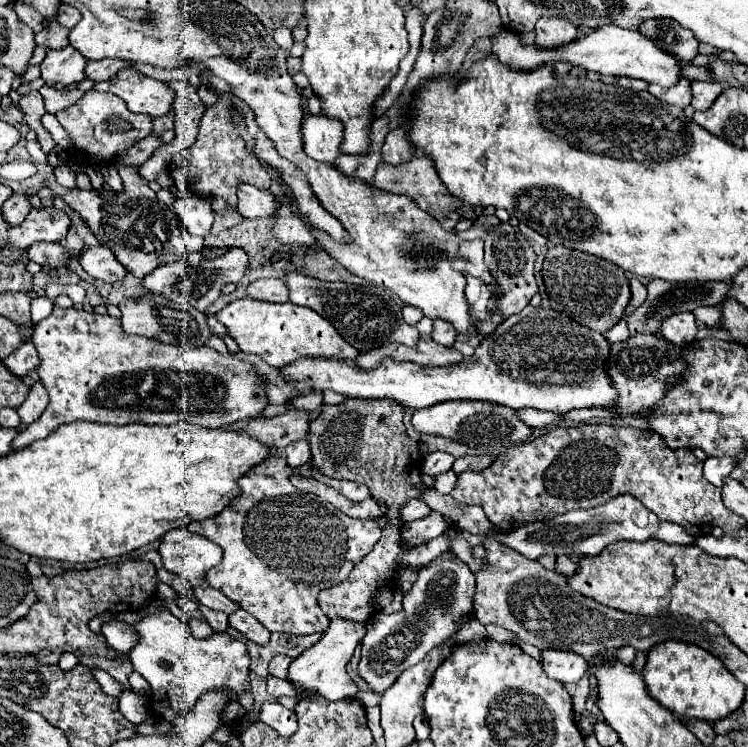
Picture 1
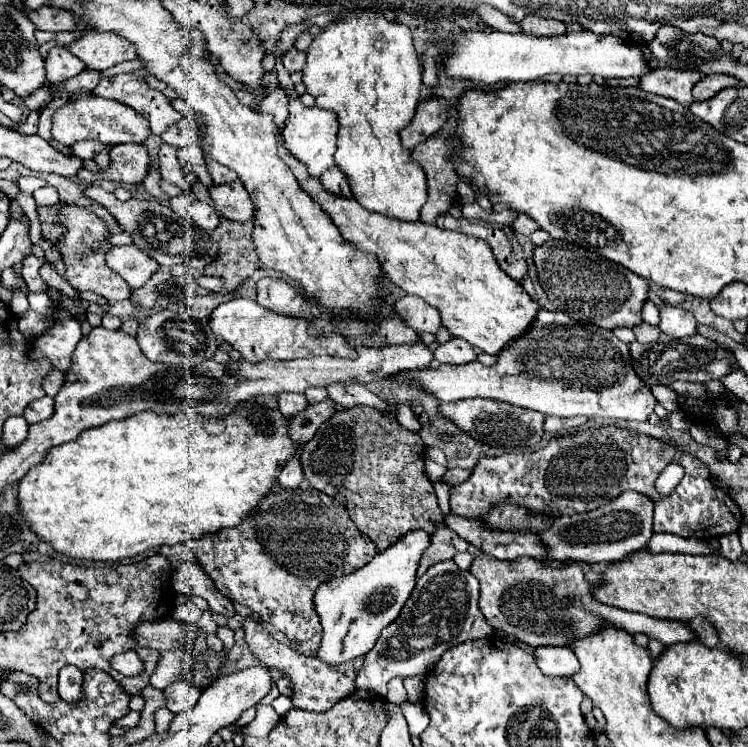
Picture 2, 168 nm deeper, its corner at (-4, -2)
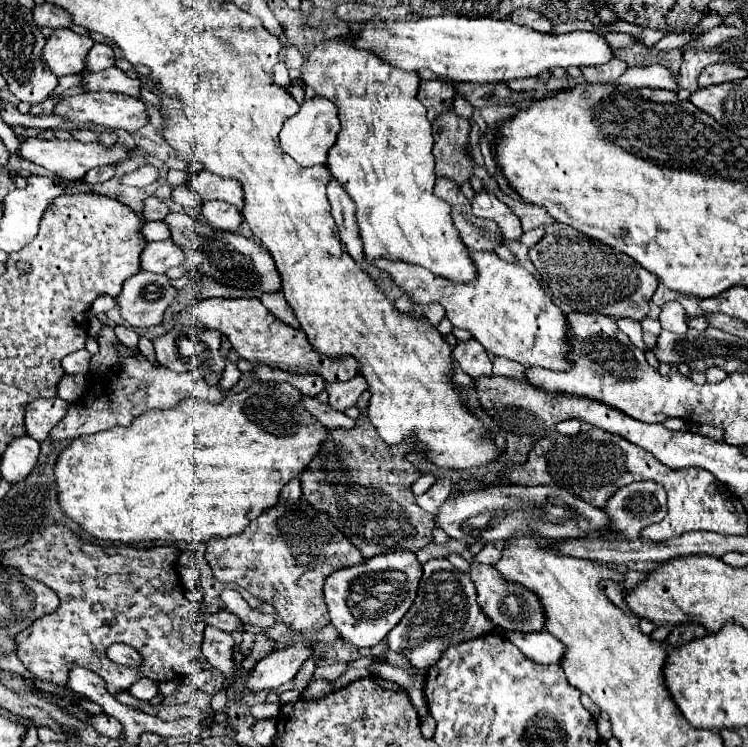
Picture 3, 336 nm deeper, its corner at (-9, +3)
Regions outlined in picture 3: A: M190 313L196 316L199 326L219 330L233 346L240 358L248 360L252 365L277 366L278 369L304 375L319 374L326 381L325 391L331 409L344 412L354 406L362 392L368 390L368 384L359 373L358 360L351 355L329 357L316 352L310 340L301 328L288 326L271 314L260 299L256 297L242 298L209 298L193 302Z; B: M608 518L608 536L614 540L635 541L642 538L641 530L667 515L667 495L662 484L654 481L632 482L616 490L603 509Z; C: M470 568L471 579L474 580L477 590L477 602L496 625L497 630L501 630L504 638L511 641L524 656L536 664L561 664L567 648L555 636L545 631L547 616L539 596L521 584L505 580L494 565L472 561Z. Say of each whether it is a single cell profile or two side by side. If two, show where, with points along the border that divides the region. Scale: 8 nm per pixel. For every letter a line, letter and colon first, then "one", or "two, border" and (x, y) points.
A: two, border (358, 371), (350, 379), (326, 382)
B: one
C: two, border (501, 630), (511, 629), (525, 632), (544, 630)

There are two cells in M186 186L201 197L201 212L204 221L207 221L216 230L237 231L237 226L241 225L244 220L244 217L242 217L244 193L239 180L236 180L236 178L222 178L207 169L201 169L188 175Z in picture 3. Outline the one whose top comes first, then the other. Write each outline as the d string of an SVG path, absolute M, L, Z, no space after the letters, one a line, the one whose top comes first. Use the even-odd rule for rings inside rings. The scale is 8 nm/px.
M201 169L188 175L186 186L199 194L202 201L220 200L233 204L239 211L243 211L243 188L236 178L222 178L207 169Z
M202 201L201 209L203 220L216 230L236 232L244 220L242 211L224 201Z

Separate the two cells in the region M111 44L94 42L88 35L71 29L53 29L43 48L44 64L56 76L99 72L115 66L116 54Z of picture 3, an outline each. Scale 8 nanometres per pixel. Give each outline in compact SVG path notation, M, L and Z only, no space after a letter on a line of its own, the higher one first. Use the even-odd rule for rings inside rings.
M53 29L42 51L44 64L58 77L85 74L87 53L93 44L95 42L88 35L71 29Z
M95 42L87 53L86 69L91 72L99 72L115 66L116 54L111 44Z

